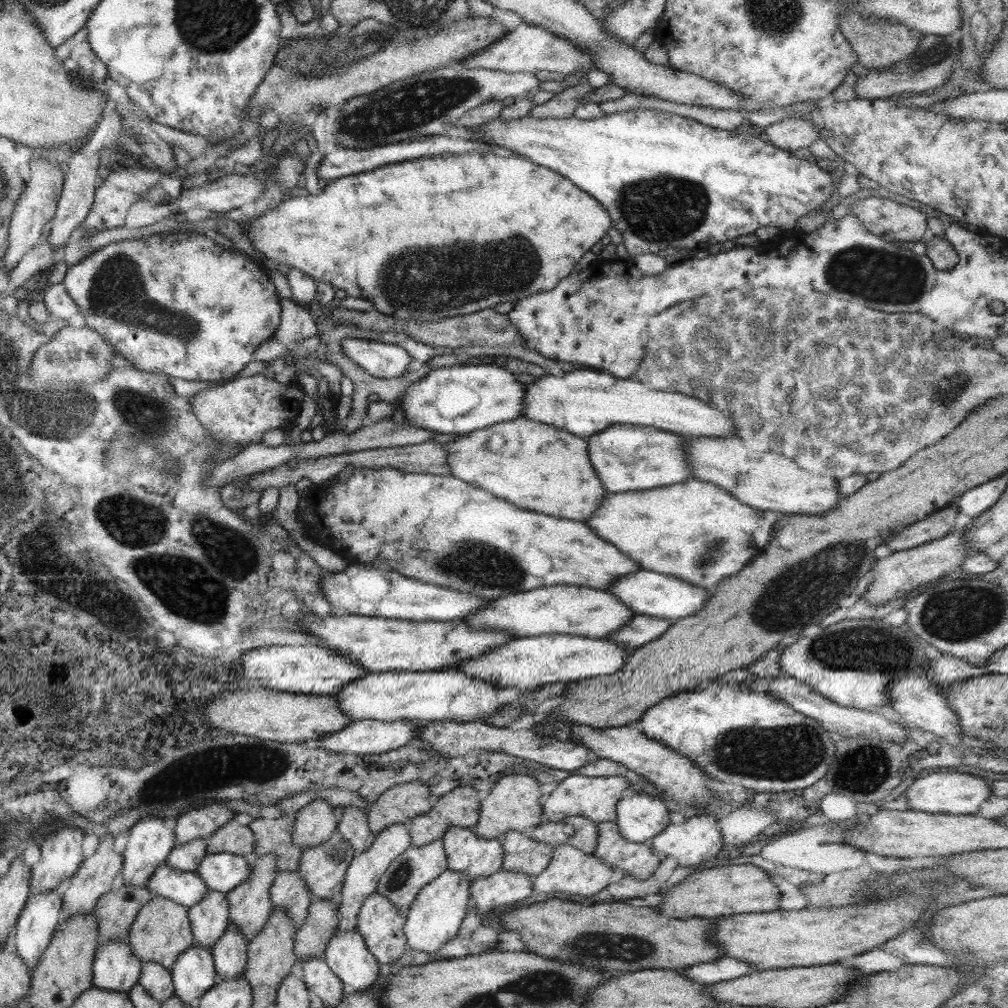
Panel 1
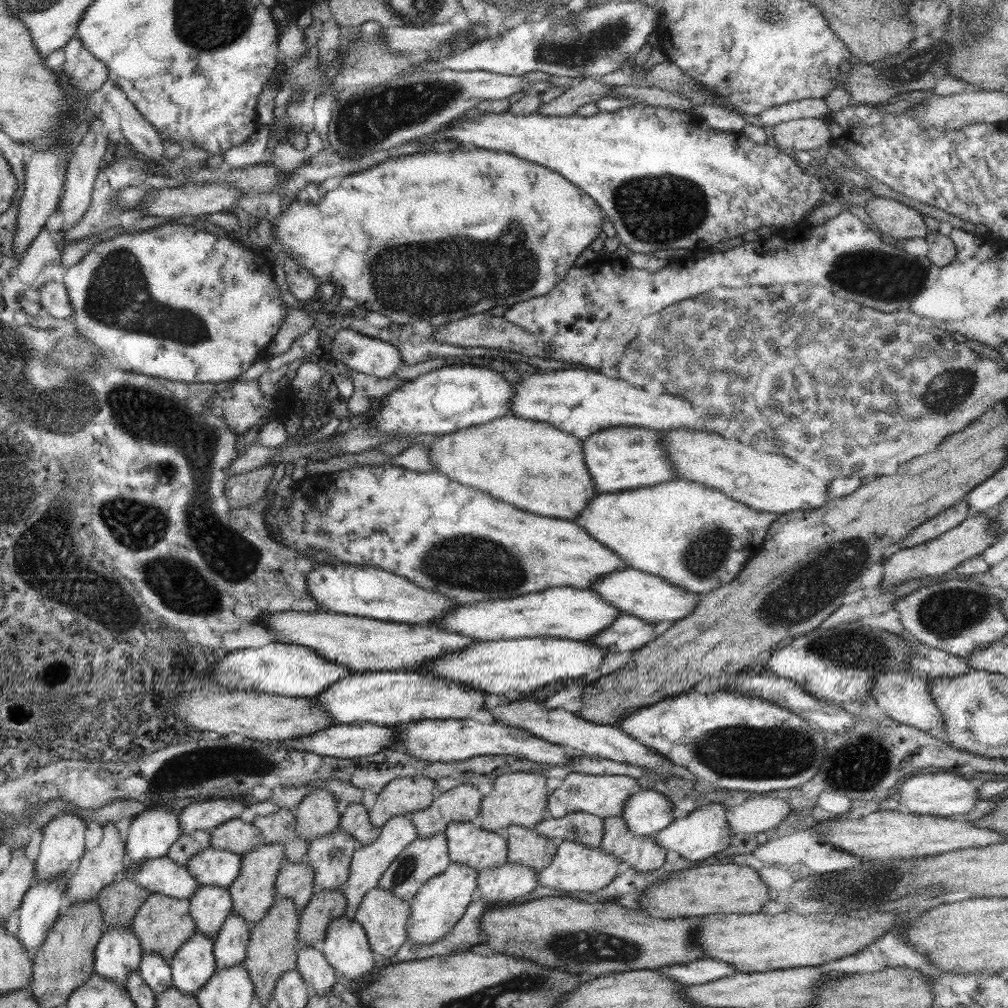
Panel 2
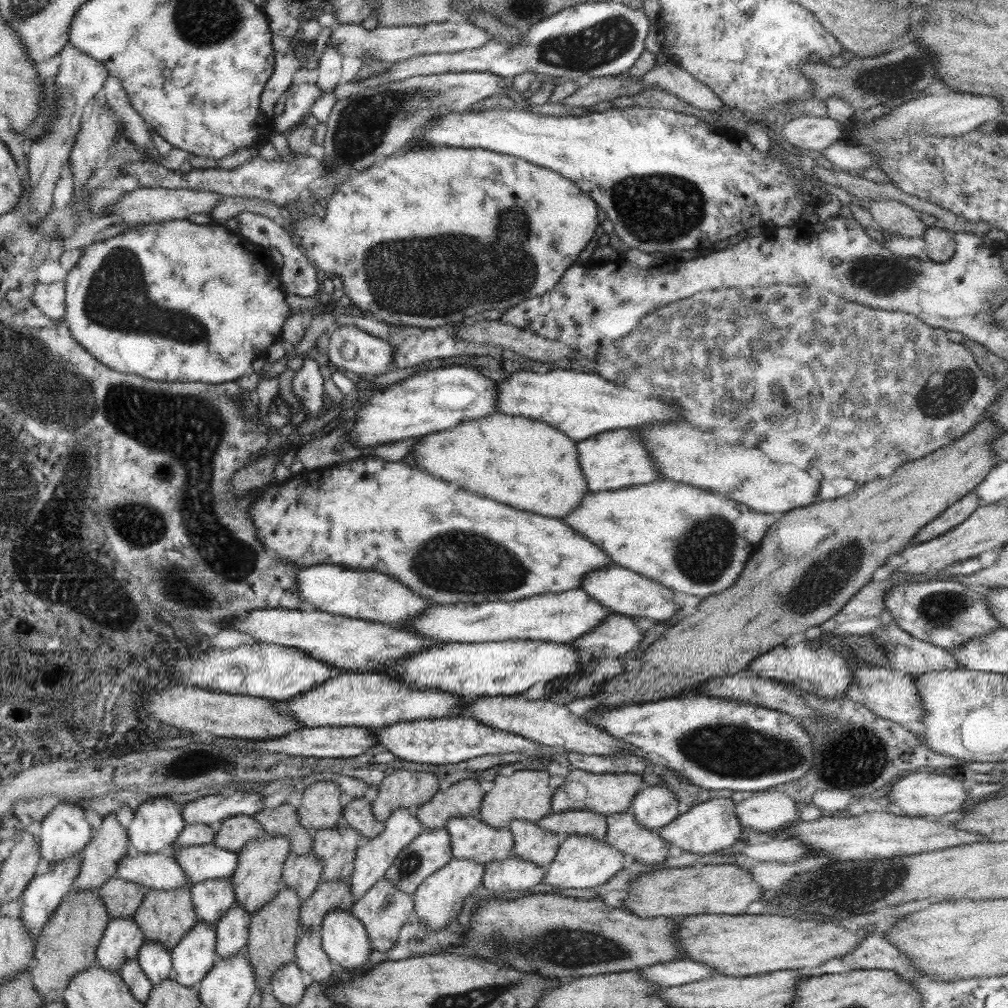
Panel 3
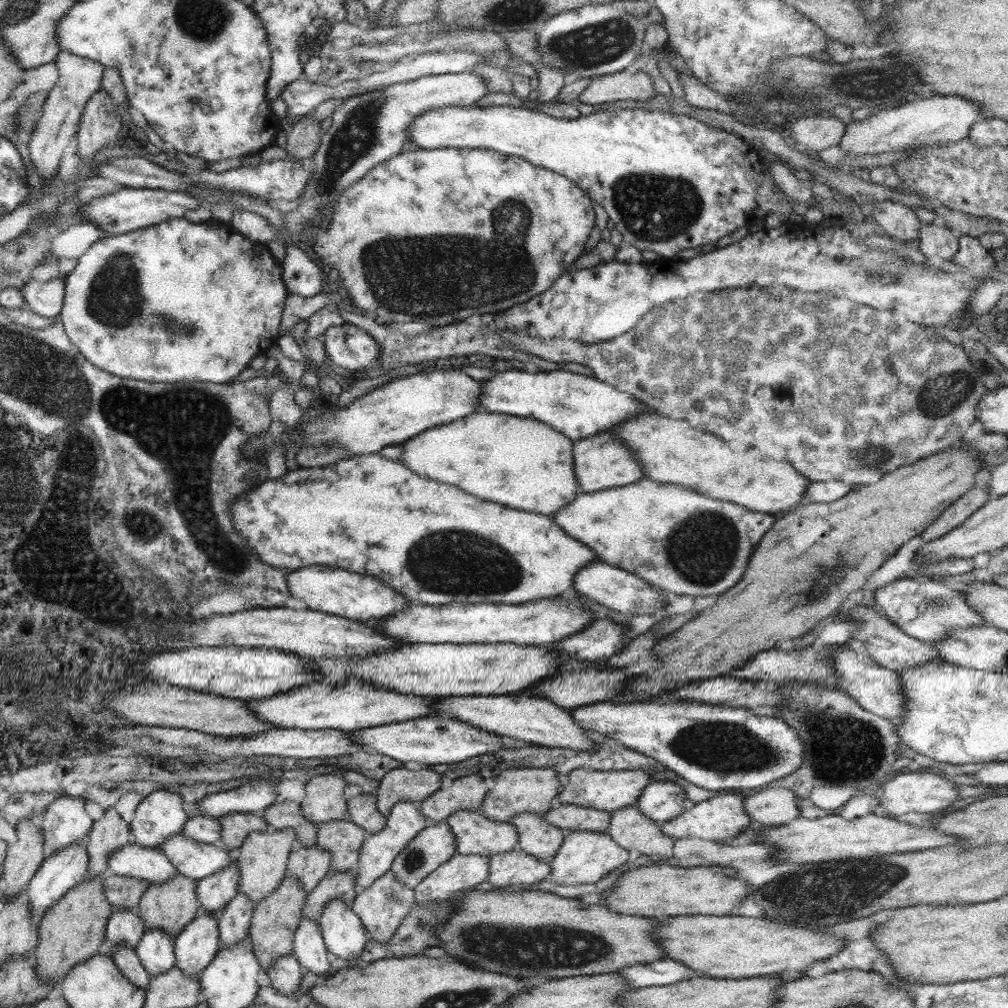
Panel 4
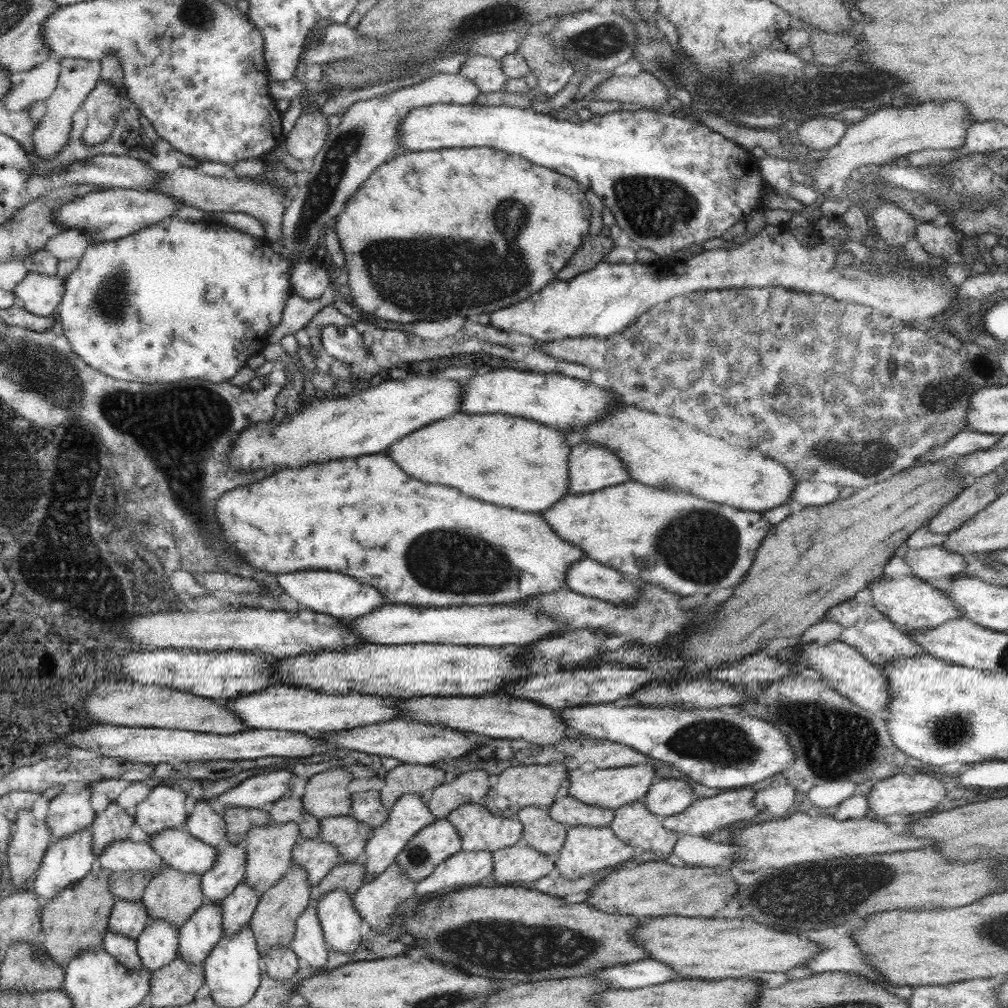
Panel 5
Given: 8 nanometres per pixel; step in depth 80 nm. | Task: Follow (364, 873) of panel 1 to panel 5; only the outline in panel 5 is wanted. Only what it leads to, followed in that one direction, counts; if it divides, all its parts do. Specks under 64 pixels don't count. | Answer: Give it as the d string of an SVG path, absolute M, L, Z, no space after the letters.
M416 793L402 794L394 803L389 811L388 818L376 828L371 829L369 839L365 844L365 852L367 854L365 866L365 877L363 882L371 881L374 877L382 874L395 862L398 853L406 846L406 843L425 826L433 824L437 818L430 812L426 806L425 797Z

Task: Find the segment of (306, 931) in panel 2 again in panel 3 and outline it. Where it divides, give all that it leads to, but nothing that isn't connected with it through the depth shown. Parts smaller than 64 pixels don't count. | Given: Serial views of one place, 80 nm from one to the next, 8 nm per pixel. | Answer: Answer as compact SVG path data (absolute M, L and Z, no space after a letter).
M347 880L320 881L316 890L301 903L300 920L303 930L318 930L329 910L348 911L354 903L351 886Z

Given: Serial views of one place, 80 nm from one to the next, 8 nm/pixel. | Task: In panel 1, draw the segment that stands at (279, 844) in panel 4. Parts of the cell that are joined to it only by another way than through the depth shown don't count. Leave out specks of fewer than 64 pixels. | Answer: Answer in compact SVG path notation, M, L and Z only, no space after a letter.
M273 854L259 857L253 855L248 858L248 861L251 863L251 875L241 885L234 887L225 895L228 899L230 923L234 923L245 936L247 942L250 942L251 938L256 937L263 929L274 907L270 898L270 887L278 870L277 858Z

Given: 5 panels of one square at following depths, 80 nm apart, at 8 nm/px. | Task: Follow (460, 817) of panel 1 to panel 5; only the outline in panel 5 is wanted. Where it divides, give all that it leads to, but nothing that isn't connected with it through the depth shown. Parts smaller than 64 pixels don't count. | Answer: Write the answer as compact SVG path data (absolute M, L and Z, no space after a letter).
M482 769L460 774L450 784L435 786L425 796L426 806L437 819L447 816L463 804L481 804L490 790L489 775Z

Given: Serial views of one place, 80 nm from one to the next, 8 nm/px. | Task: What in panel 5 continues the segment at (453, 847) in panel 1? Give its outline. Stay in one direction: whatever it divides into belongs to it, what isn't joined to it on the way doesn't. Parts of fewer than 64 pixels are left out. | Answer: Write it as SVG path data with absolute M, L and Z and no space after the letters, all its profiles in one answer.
M484 802L460 805L446 819L455 826L466 852L493 853L522 842L522 823L516 817L494 816Z

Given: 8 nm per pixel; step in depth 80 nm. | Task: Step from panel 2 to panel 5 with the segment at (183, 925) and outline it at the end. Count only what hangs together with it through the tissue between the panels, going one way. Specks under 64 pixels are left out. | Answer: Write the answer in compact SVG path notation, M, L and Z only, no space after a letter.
M166 867L161 873L154 875L143 890L140 900L145 906L150 919L164 919L179 929L196 912L196 909L205 901L201 889L201 875L185 873L172 867Z

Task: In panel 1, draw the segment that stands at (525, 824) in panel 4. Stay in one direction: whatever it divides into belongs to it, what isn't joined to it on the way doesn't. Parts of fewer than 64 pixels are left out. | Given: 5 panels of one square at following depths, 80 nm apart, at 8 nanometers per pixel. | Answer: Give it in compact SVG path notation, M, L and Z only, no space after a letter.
M509 830L499 836L504 849L502 869L510 872L523 872L529 877L538 876L551 861L553 847L535 841L530 834Z

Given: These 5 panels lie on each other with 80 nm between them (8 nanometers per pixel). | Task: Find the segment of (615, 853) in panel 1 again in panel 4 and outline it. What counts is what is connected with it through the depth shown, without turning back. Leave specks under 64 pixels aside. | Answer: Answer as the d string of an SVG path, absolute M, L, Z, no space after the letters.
M636 803L614 810L606 832L627 851L638 850L644 856L664 860L673 854L675 840L642 814Z

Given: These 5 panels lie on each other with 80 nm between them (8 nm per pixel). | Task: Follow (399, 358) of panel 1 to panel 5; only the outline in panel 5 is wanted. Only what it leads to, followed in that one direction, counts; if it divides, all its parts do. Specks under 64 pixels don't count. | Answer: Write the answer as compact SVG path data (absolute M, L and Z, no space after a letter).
M353 325L324 326L321 328L321 343L326 354L347 365L369 356L368 345Z

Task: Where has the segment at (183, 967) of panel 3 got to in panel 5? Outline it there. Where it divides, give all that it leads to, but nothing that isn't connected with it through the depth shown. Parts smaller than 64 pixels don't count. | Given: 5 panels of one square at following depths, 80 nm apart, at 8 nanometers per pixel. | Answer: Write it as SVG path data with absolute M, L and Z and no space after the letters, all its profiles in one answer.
M205 900L178 932L178 955L190 966L202 965L224 935L220 904Z

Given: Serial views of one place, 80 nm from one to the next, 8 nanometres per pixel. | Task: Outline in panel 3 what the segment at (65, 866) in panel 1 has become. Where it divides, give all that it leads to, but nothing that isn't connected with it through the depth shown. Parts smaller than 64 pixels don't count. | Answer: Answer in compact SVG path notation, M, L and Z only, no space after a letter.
M60 803L41 820L39 834L39 849L43 866L53 865L61 860L70 858L83 848L91 839L92 827L84 816L84 806L77 803Z

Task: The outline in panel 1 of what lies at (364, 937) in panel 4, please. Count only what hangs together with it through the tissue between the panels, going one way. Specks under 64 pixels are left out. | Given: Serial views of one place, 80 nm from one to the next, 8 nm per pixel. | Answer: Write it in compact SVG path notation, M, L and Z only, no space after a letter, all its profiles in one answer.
M333 931L325 948L324 958L326 965L333 974L351 992L368 991L374 986L379 976L379 964L376 957L367 949L363 936L357 931Z

